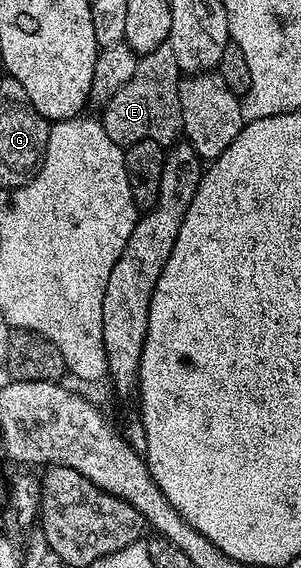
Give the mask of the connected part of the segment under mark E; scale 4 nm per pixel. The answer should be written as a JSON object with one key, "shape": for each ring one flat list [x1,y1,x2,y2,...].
{"shape":[[167,42,160,44,153,52,148,52,139,57,136,61,134,78,130,78,130,82,126,82,126,86,122,86,122,90,118,90,118,94,114,94,114,98,110,98,110,102,103,105,102,123,106,134,110,134,110,142,120,145,123,149,131,147,136,142,142,142,143,139,153,139,154,142,163,146,171,146,177,143,184,126,182,110,180,109,181,79,182,73,174,58,174,50,171,44]]}

